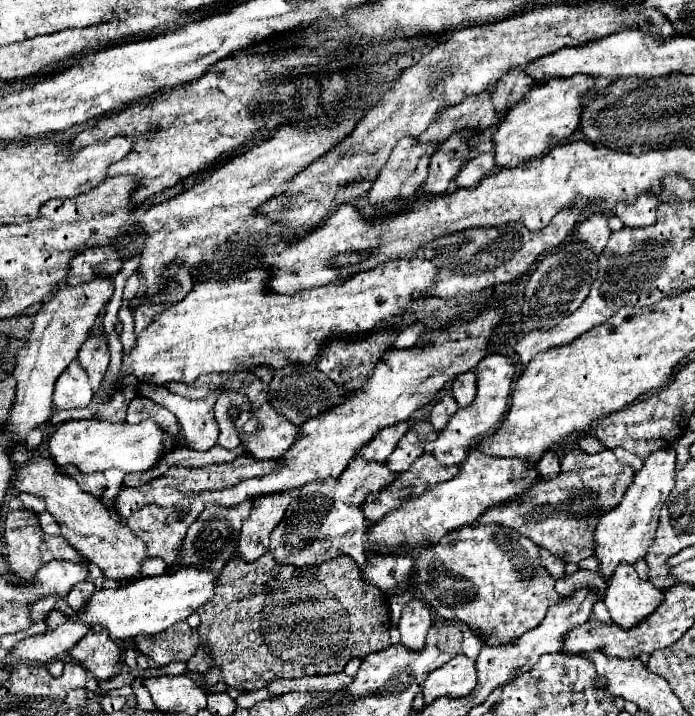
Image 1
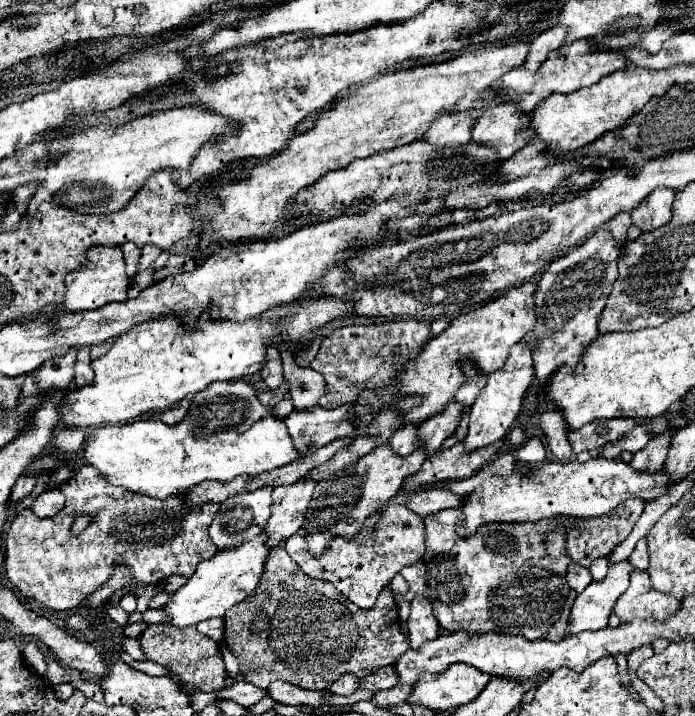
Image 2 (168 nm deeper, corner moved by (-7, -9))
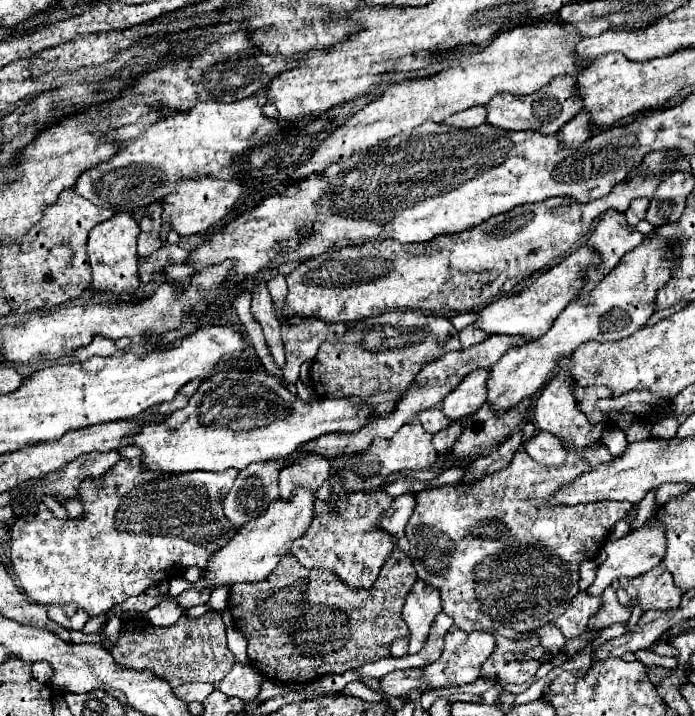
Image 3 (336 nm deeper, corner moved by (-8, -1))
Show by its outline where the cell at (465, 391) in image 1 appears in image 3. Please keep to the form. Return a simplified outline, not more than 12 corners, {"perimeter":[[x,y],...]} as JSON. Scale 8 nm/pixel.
{"perimeter":[[478,326],[460,330],[462,348],[482,342],[488,334]]}

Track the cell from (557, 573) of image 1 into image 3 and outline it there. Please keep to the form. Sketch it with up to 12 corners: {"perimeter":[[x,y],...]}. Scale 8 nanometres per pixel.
{"perimeter":[[594,560],[580,564],[580,588],[588,590],[596,578]]}

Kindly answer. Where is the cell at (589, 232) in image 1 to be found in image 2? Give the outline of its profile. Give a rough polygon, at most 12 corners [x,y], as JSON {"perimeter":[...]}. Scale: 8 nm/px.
{"perimeter":[[627,212],[617,214],[607,222],[617,244],[627,240],[627,228],[631,226],[631,216]]}

